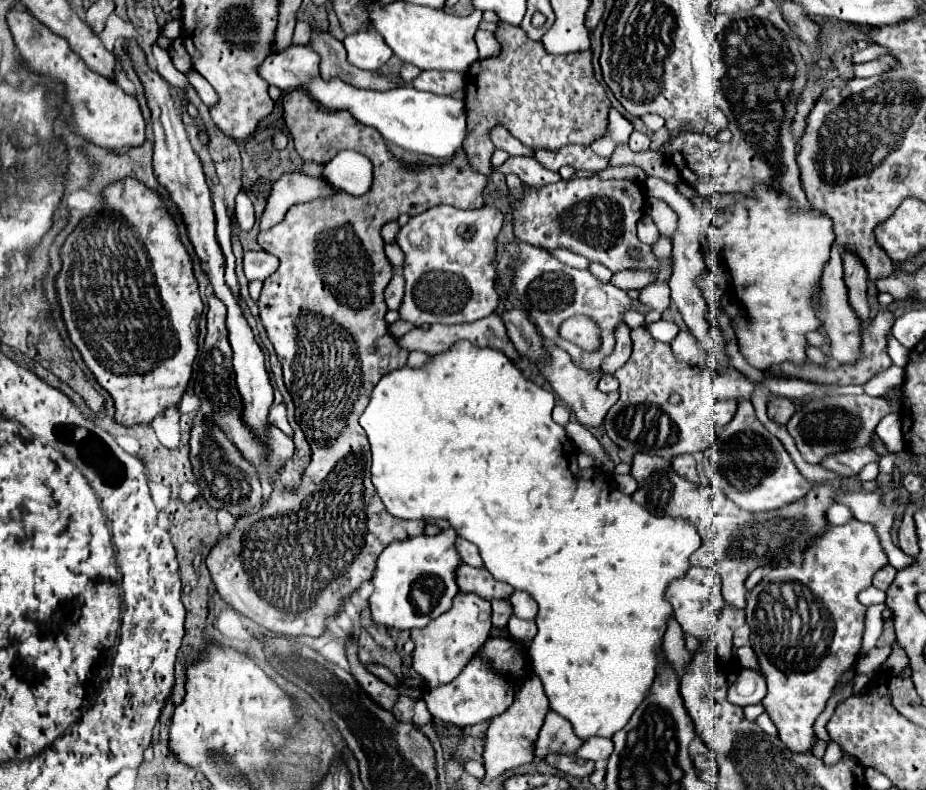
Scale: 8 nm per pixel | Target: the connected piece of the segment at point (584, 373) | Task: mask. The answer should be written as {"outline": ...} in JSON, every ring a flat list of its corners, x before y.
{"outline":[[548,346,548,354,552,354,552,362,548,362,548,366,536,366,540,370,540,374,550,382,552,390,560,396,562,402,566,402,580,424,588,424,588,426,602,426,602,420,608,412,608,408,618,400,618,394,604,394,598,390,598,380,602,376,602,372,588,372,588,370,582,370,578,366,572,364,570,356,560,350,558,346]]}

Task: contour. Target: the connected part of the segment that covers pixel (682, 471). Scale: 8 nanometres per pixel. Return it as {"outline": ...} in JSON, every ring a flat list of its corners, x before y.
{"outline":[[684,454,684,456,676,456,672,458,672,468,676,470,676,474,684,476,686,480,690,482,700,482,698,474,696,474,696,462,690,454]]}

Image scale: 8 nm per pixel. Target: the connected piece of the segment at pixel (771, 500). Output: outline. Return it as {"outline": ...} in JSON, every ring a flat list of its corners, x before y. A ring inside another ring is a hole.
{"outline":[[738,400,734,418,722,428,714,444,706,450,704,474,712,486,720,488,742,510,782,508,810,490,810,484,798,472,780,440,772,436,756,418,750,400]]}

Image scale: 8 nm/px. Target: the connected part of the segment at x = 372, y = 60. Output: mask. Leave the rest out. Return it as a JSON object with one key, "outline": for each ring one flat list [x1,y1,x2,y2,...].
{"outline":[[376,30,350,34,344,38,344,46,348,52,348,62,370,72,380,70,380,66,384,66,392,58,392,50,384,46,384,38,380,38]]}

